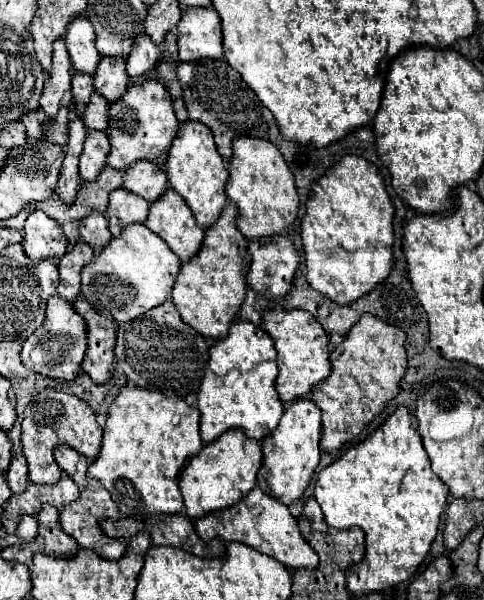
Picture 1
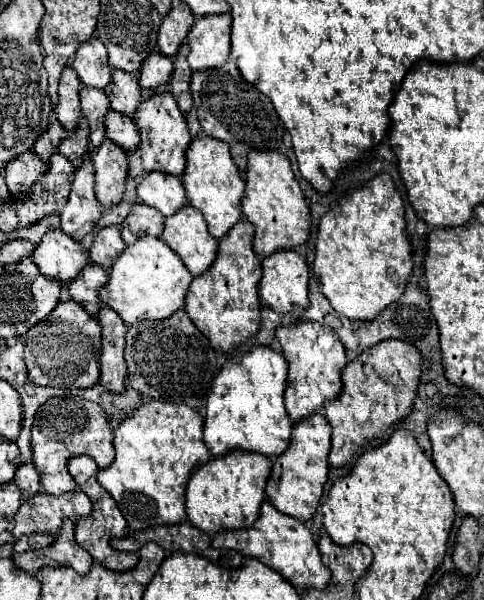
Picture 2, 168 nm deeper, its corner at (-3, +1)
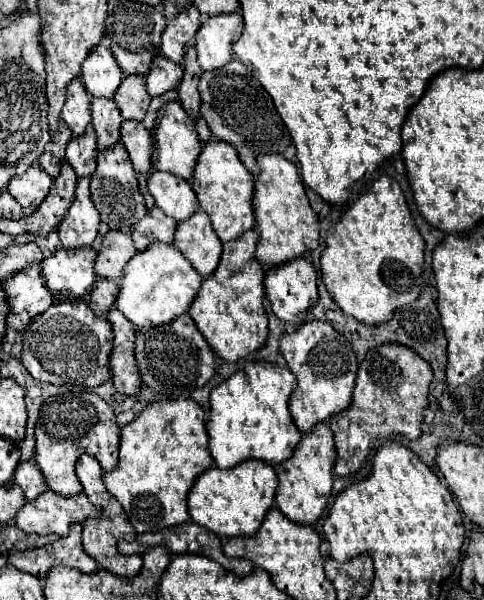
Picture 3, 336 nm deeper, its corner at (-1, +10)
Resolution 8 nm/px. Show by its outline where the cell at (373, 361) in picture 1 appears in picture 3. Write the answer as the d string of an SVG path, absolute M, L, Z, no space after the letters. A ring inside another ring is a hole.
M383 344L367 352L359 364L353 402L347 410L331 418L329 426L337 446L337 476L351 476L361 470L371 450L381 448L395 434L417 440L423 434L423 414L429 406L427 394L433 380L431 366L413 350L399 344Z

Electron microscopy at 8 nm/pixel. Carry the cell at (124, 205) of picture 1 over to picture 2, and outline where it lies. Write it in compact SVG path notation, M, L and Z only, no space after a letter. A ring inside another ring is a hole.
M133 203L133 211L121 225L121 235L127 245L135 243L141 235L159 237L163 231L163 215L145 203Z

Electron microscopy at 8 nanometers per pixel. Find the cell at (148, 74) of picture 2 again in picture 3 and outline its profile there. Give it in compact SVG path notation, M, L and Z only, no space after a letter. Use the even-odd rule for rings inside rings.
M157 56L147 74L147 92L151 96L161 96L169 90L175 90L179 86L179 78L183 78L183 68Z

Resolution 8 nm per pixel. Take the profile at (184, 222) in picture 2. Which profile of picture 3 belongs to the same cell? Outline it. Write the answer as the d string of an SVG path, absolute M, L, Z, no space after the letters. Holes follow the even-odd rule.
M201 208L177 226L173 246L183 252L203 278L209 278L215 272L223 252L221 240L211 228L209 216Z

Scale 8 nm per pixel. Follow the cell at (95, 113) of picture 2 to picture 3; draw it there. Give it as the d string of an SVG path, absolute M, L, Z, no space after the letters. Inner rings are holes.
M93 98L91 102L93 112L93 128L97 132L97 148L105 150L115 146L121 140L121 114L115 106L115 100L107 98Z

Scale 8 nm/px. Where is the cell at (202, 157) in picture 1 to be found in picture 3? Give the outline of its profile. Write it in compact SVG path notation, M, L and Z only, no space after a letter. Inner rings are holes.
M217 138L205 142L191 184L197 194L199 206L209 214L213 222L213 230L217 232L221 242L231 242L239 238L243 232L255 228L255 212L251 204L255 192L255 178L243 166L233 146L227 146L227 142L219 142Z

